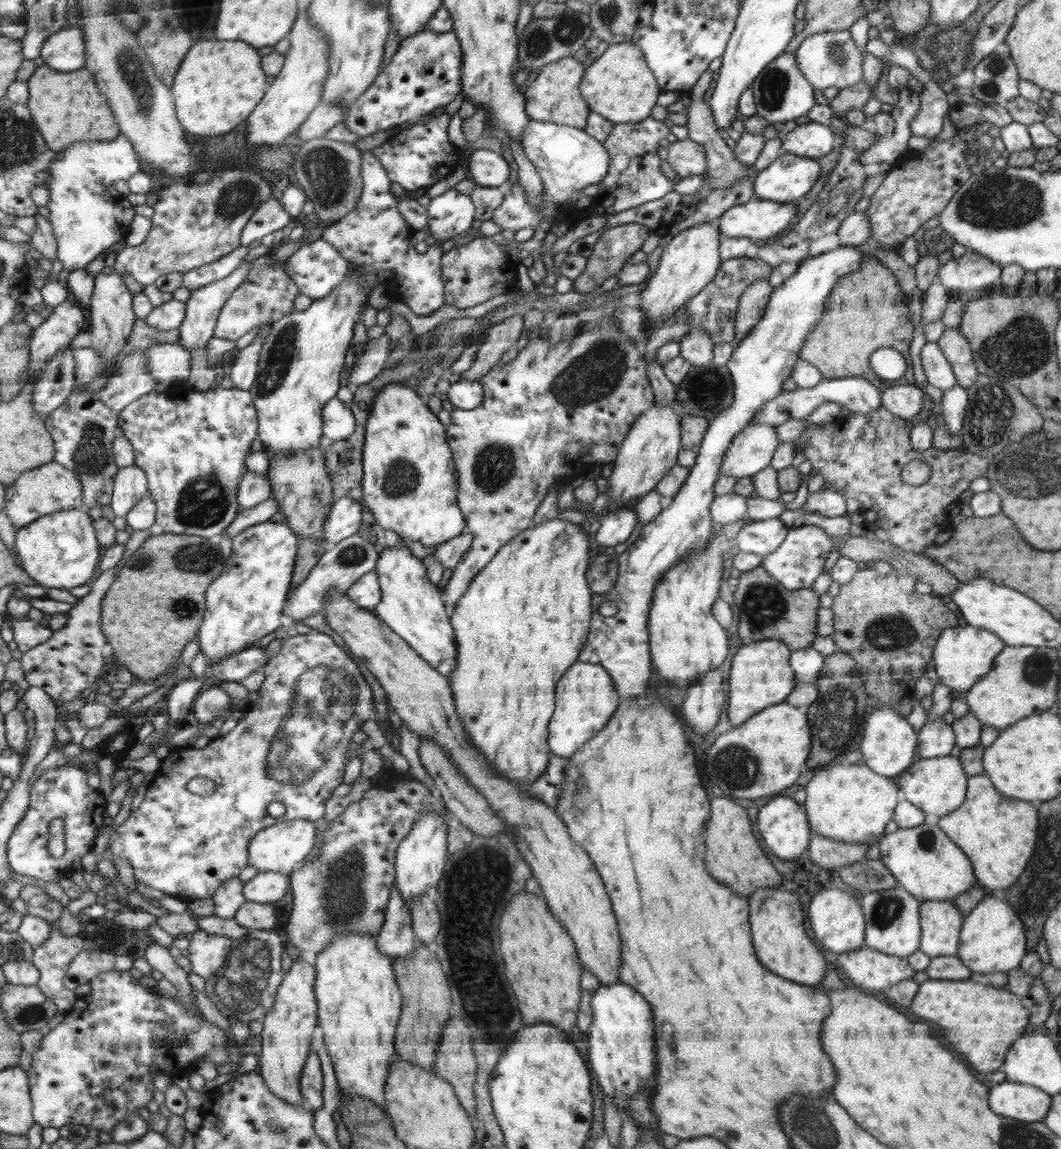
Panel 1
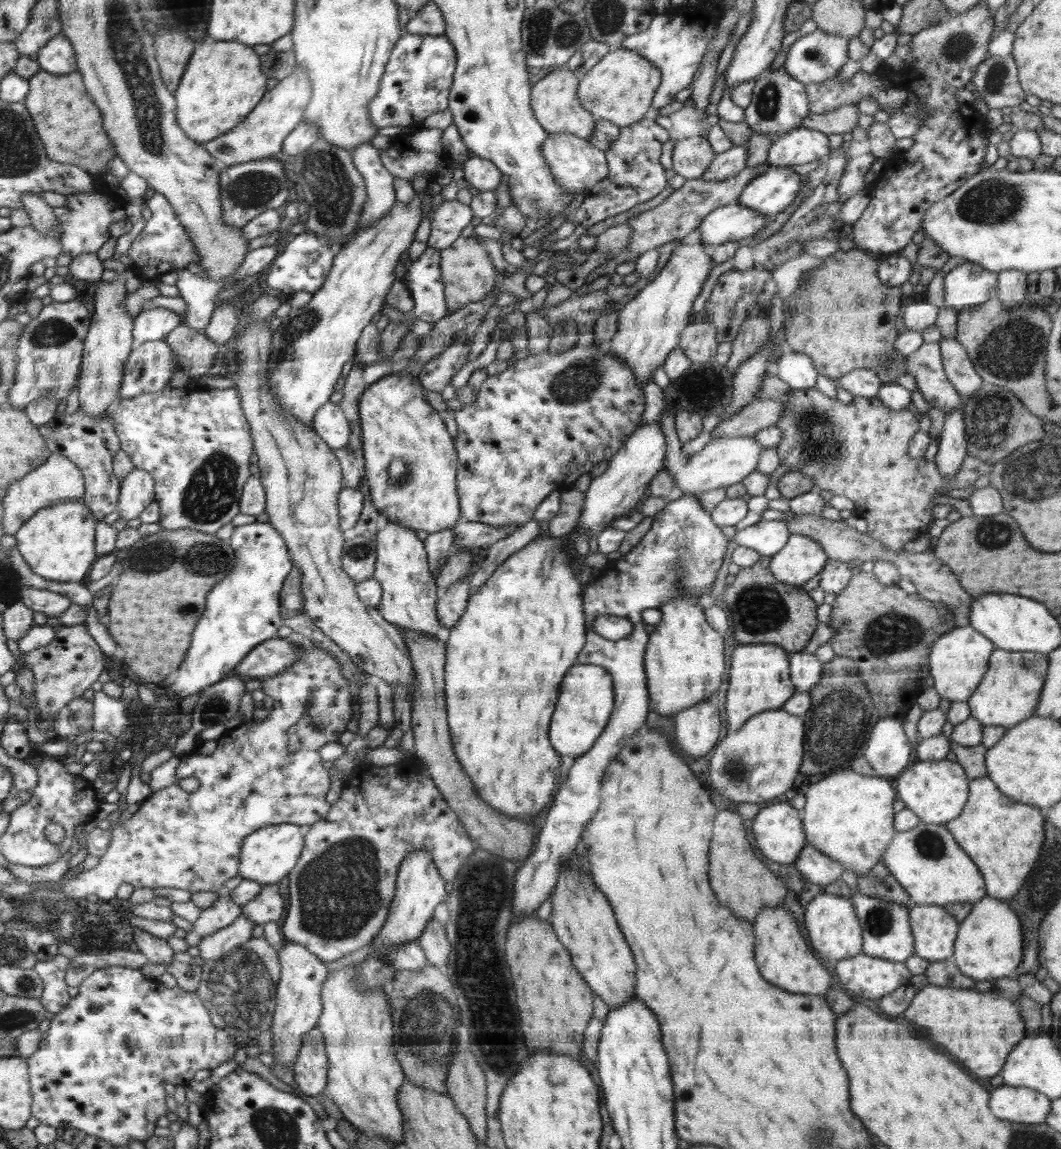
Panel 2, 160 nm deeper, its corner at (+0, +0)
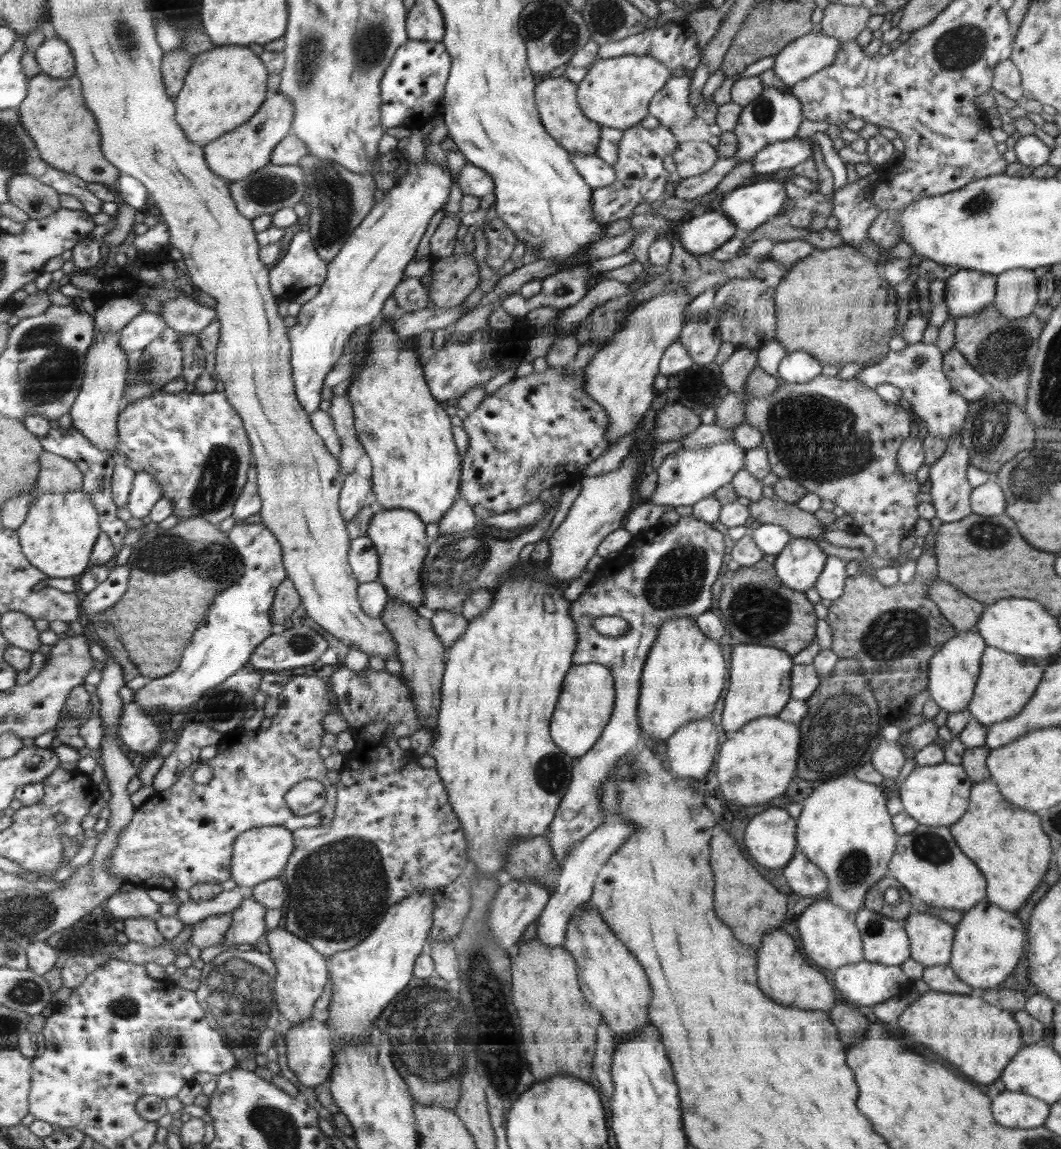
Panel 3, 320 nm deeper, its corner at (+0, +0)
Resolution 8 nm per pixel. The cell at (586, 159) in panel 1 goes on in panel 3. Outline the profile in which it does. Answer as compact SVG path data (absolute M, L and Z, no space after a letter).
M572 155L571 161L592 190L608 187L616 181L613 166L606 164L597 155Z

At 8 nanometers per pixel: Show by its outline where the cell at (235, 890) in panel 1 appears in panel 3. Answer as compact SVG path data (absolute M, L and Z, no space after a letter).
M230 912L226 914L215 914L209 916L200 922L194 924L192 935L190 936L192 944L198 948L208 948L225 942L227 930L231 928L231 922L234 920Z

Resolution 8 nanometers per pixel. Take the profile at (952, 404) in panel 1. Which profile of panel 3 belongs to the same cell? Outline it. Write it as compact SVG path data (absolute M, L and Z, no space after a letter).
M957 430L946 441L946 452L929 469L929 480L931 489L929 498L932 498L931 504L936 511L935 523L943 524L949 522L958 522L972 514L970 495L973 486L967 479L967 468L970 466L970 457L968 449L963 445L961 430Z

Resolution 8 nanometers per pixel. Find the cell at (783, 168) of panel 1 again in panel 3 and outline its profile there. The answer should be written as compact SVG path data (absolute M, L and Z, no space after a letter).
M784 180L748 182L730 194L724 195L722 212L734 223L738 235L753 231L764 224L790 199Z

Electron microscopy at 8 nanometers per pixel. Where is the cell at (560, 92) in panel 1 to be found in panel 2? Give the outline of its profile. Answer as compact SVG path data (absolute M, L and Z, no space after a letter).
M567 67L553 68L553 71L534 83L532 89L532 107L535 110L535 118L543 125L548 133L570 133L578 138L589 141L594 134L597 120L579 102L578 86L580 80Z

